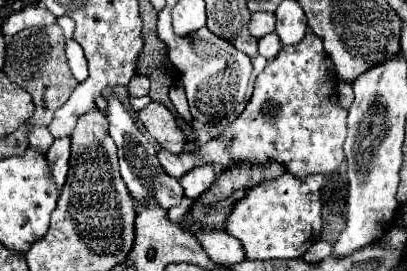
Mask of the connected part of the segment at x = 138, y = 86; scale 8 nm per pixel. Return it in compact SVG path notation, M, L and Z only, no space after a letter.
M136 74L128 84L128 94L130 96L146 96L148 88L150 88L150 80L142 74Z

